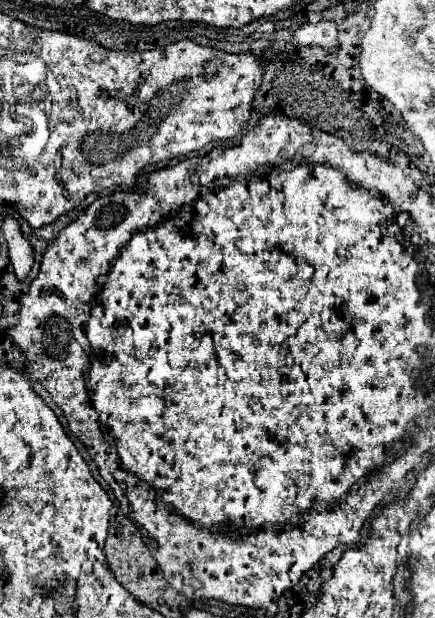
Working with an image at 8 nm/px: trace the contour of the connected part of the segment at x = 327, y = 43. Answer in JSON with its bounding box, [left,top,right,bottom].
[292,20,338,50]

